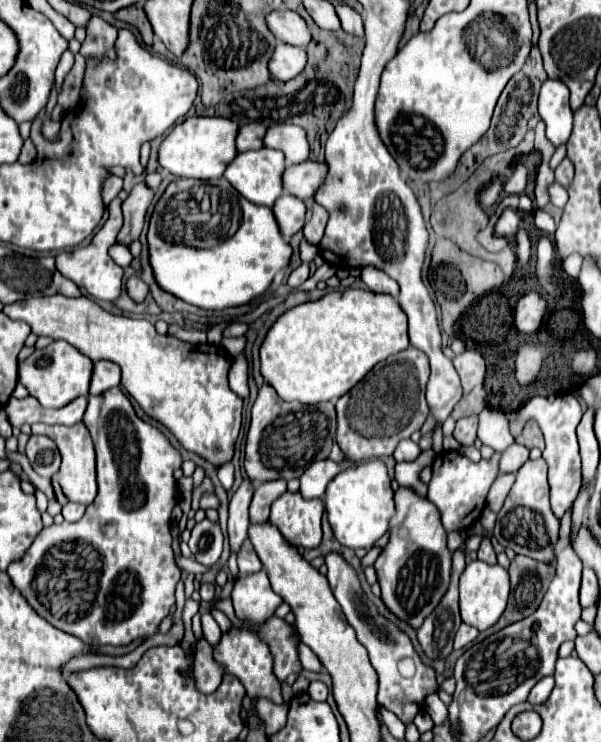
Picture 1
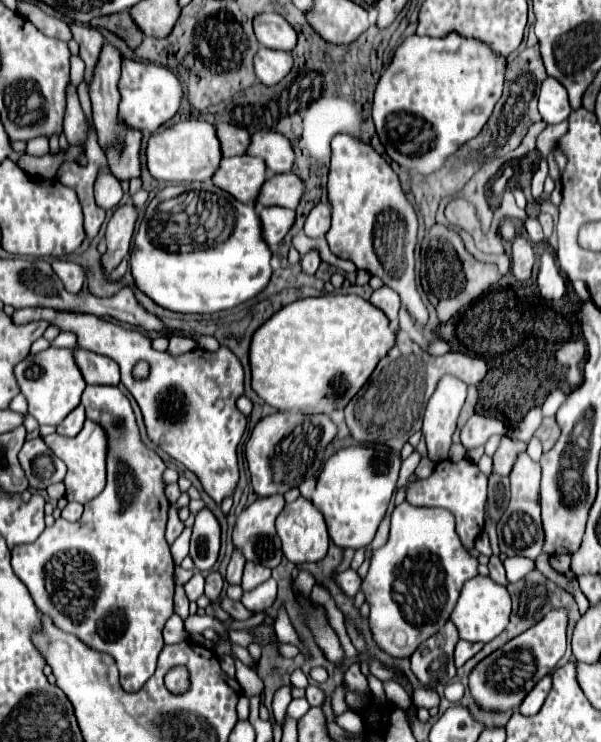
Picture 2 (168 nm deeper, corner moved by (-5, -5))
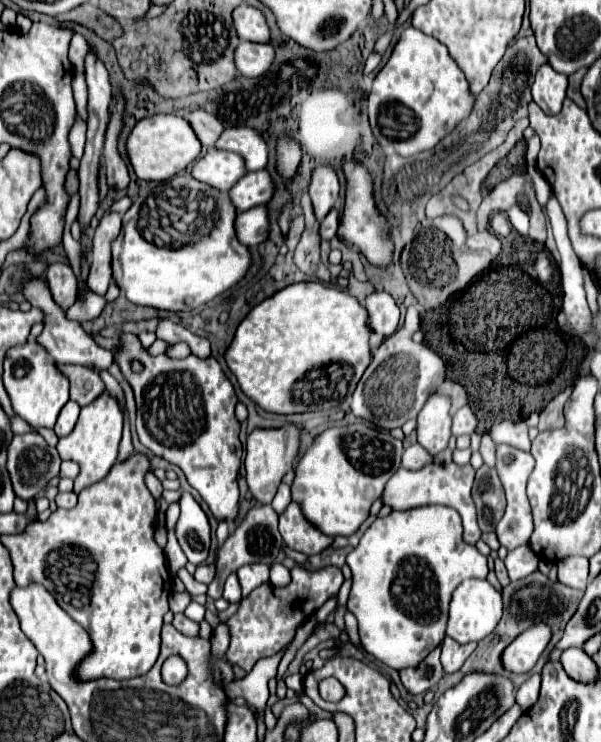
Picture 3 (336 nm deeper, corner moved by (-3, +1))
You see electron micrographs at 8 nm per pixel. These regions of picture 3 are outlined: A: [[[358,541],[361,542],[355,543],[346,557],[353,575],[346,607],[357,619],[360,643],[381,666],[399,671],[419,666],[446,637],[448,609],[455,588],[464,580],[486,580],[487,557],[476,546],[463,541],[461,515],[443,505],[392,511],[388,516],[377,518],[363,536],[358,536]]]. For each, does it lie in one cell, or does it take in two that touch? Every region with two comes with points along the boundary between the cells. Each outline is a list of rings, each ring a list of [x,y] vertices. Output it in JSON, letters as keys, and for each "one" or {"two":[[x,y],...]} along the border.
{"A":"one"}

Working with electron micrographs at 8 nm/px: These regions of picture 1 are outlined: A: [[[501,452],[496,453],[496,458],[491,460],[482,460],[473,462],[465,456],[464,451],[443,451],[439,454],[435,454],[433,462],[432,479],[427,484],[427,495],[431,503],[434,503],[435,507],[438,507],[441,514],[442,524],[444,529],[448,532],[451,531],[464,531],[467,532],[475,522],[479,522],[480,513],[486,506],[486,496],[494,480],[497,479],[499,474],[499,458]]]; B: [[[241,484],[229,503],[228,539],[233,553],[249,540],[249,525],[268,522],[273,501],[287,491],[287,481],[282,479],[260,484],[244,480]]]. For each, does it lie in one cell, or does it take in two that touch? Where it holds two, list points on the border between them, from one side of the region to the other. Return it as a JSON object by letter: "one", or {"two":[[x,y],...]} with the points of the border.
{"A":"one","B":{"two":[[254,483],[253,493],[248,506],[248,520],[251,523]]}}

